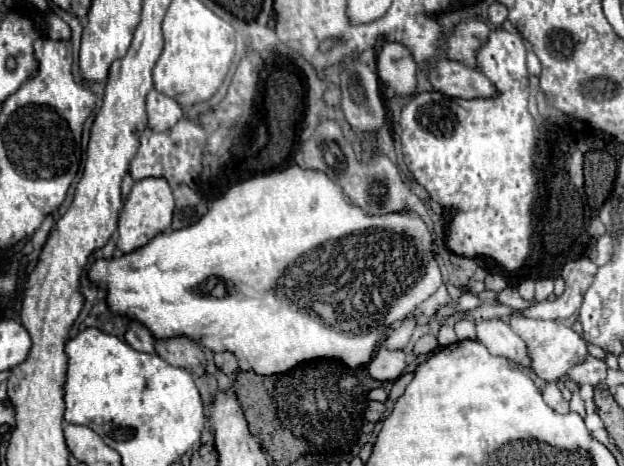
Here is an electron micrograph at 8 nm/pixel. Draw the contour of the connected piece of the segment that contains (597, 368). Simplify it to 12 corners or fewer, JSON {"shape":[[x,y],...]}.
{"shape":[[588,354],[570,368],[578,386],[600,384],[608,370],[606,360]]}

